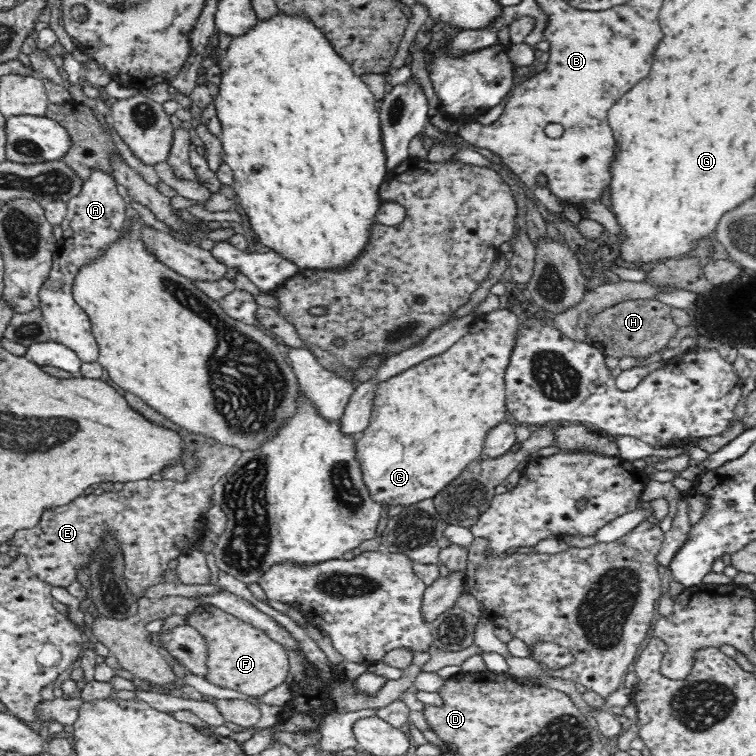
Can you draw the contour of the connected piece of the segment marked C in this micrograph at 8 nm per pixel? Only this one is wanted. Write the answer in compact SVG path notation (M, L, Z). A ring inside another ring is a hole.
M498 309L490 314L478 316L477 319L469 327L467 333L464 333L455 343L452 343L444 352L424 359L422 362L400 371L398 374L391 376L388 380L378 384L378 390L373 400L371 410L371 418L369 425L360 433L358 440L358 460L362 464L362 474L364 481L372 500L378 501L381 505L403 504L411 505L425 498L433 498L440 490L444 488L451 480L454 480L462 470L472 461L476 461L483 457L483 446L488 431L500 424L504 420L506 414L507 402L505 393L505 372L508 368L512 350L516 346L516 338L518 338L518 328L520 328L518 318L507 309Z

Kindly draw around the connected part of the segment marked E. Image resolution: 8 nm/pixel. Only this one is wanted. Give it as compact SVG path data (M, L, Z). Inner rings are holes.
M214 438L206 440L206 446L202 450L196 450L196 457L200 460L200 466L188 474L185 483L178 483L164 479L154 481L152 479L124 483L122 490L104 492L100 495L94 493L74 498L68 505L48 509L40 517L36 526L27 529L16 530L8 543L8 555L12 559L23 555L26 558L28 569L40 580L48 582L52 587L67 588L77 576L79 568L86 568L90 554L100 552L102 544L100 538L109 531L115 533L117 542L121 544L125 555L127 586L143 599L143 589L163 582L161 577L171 560L178 559L181 555L191 550L203 537L203 529L206 526L204 515L200 512L208 506L209 498L213 496L213 486L232 468L232 465L240 458L238 446L220 446Z

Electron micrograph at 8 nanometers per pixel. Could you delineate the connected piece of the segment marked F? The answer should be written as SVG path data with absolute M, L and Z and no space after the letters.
M199 605L194 611L190 611L190 614L186 616L185 622L198 629L204 635L206 643L208 643L207 666L209 674L206 679L212 684L222 688L232 688L232 690L237 690L242 692L242 694L246 694L246 696L252 697L262 696L268 690L272 690L275 686L286 682L289 674L286 648L272 639L266 631L244 622L230 613L203 605Z

